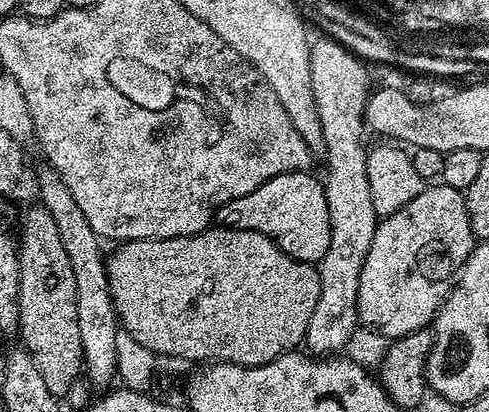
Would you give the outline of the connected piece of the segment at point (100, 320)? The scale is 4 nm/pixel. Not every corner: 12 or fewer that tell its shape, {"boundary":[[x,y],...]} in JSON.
{"boundary":[[39,167],[39,202],[76,278],[85,378],[117,374],[120,322],[101,240],[59,173]]}

